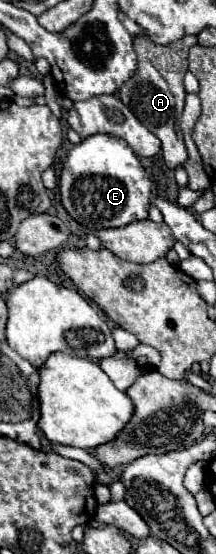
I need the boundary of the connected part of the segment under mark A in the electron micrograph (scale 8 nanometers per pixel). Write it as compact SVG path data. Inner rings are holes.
M145 33L133 37L133 47L137 53L137 71L127 83L121 87L121 101L133 111L133 115L159 137L163 145L163 159L169 169L183 167L187 163L187 149L183 143L183 137L179 133L179 119L183 111L185 101L185 89L183 89L183 75L187 73L187 53L197 43L197 37L189 37L189 43L175 41L165 47L153 43Z

